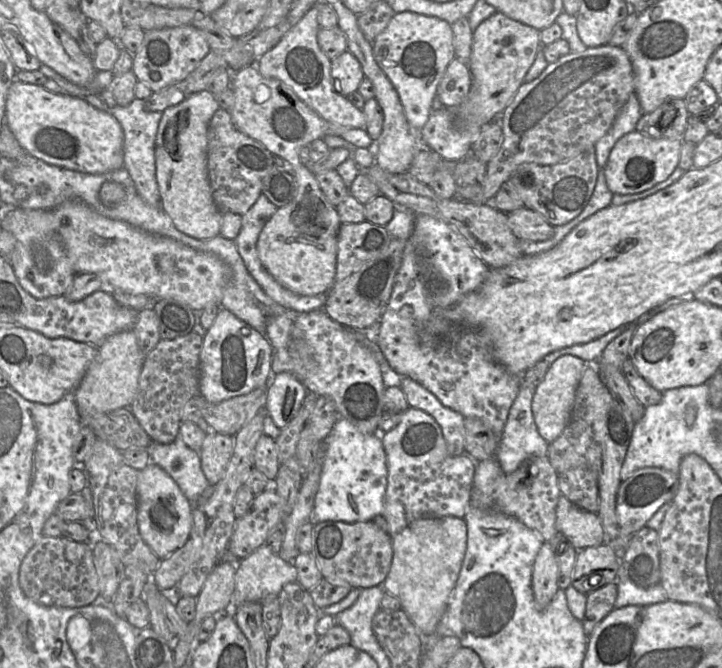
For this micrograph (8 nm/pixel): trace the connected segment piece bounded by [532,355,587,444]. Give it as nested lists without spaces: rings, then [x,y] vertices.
[[[564,355],[548,368],[543,381],[536,387],[532,414],[540,436],[549,444],[555,441],[569,423],[576,390],[587,363],[573,355]]]

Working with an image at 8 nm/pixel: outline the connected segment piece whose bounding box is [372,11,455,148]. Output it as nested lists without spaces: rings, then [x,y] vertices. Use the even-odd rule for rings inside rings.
[[[411,11],[395,13],[386,28],[372,43],[376,63],[398,93],[407,122],[412,129],[415,148],[425,144],[421,130],[426,124],[444,72],[455,57],[453,32],[445,20]]]

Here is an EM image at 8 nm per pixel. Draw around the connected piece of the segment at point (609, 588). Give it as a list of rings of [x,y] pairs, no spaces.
[[[611,582],[587,595],[583,629],[589,637],[594,628],[615,608],[617,583]]]

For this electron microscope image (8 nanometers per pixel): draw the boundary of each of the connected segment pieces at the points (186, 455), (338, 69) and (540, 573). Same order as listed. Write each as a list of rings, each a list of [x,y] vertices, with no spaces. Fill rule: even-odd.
[[[180,435],[170,444],[152,441],[146,449],[150,462],[166,471],[191,503],[209,486],[201,469],[199,453],[190,449]]]
[[[346,50],[332,60],[332,85],[338,94],[348,96],[357,91],[363,78],[360,62],[350,51]]]
[[[544,542],[536,556],[532,574],[532,588],[536,605],[546,608],[552,601],[558,586],[559,565],[549,542]]]

